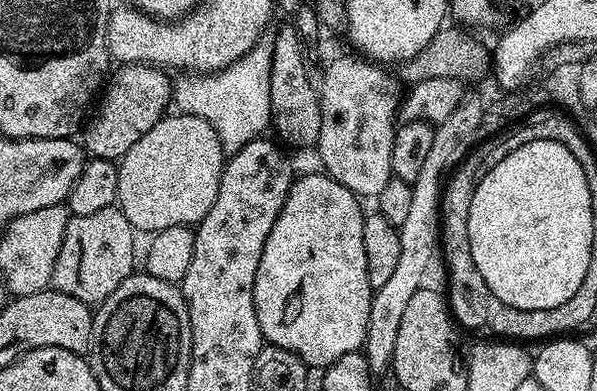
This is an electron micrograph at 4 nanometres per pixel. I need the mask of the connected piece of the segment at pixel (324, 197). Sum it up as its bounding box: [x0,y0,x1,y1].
[254,172,372,367]

